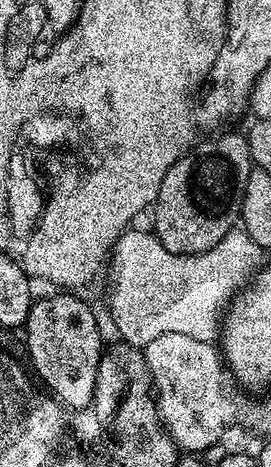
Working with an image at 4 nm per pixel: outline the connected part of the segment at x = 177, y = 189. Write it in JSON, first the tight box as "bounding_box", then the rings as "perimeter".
{"bounding_box":[152,133,252,255],"perimeter":[[[224,133],[199,143],[167,171],[152,206],[153,235],[167,252],[175,255],[205,252],[235,228],[245,183],[252,170],[248,140],[243,134]]]}

